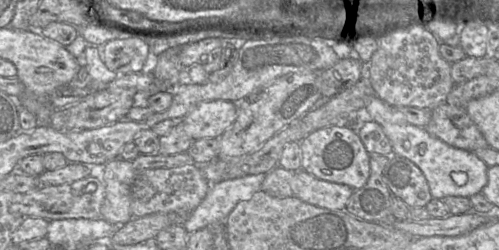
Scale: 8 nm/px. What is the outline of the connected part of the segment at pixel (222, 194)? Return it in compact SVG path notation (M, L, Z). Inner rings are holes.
M265 173L247 175L212 184L200 205L188 216L183 226L191 234L209 227L224 226L229 214L240 201L250 199L265 178Z

